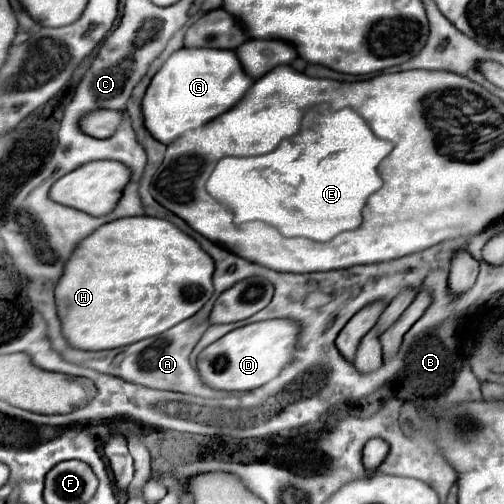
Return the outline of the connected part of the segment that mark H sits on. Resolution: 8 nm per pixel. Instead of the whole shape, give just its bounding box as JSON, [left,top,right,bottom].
[54,216,212,350]

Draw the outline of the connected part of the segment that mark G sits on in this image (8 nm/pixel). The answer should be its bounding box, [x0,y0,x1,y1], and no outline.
[142,48,254,144]

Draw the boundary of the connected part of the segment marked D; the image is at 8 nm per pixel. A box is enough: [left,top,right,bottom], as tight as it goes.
[198,320,300,392]

